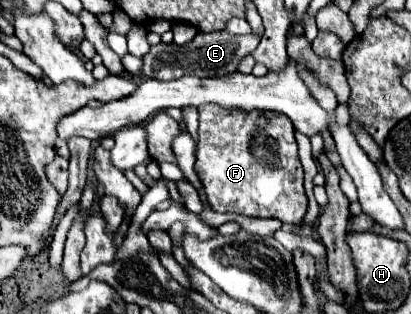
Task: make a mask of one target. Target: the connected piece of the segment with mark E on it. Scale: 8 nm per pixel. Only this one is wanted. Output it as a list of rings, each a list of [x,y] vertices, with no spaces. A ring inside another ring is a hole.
[[[211,31],[211,33],[197,33],[195,39],[187,45],[175,45],[175,43],[159,43],[149,49],[149,53],[143,57],[141,75],[147,75],[151,79],[159,81],[171,81],[179,79],[183,75],[197,75],[197,77],[215,77],[215,75],[229,75],[237,71],[239,61],[253,53],[259,45],[259,37],[249,35],[231,35],[225,31]]]

